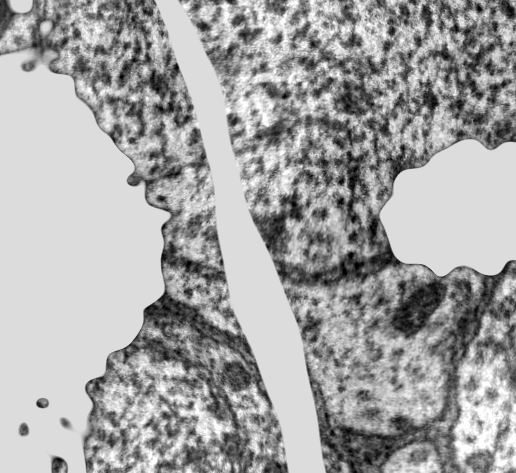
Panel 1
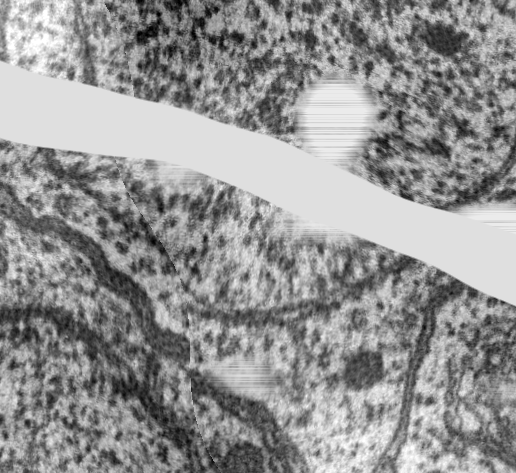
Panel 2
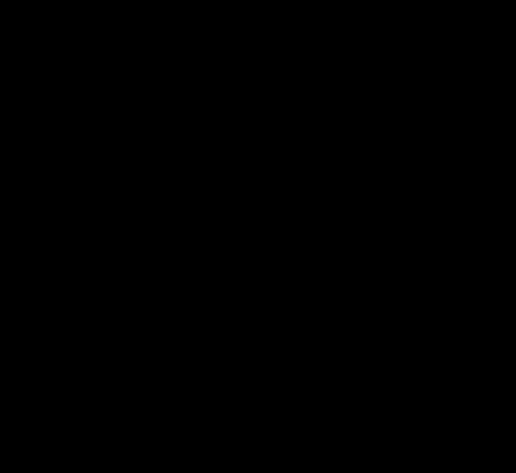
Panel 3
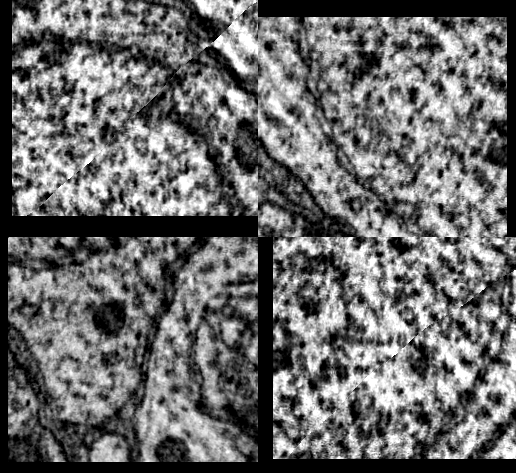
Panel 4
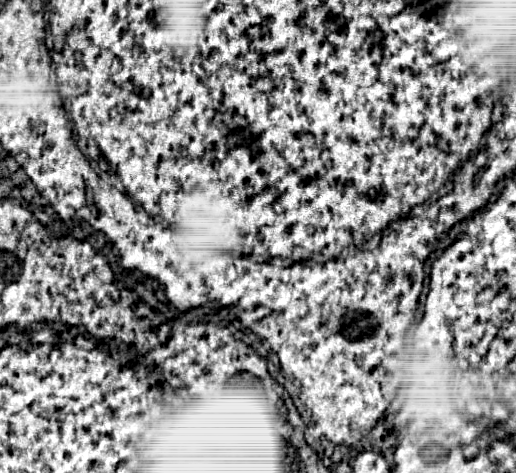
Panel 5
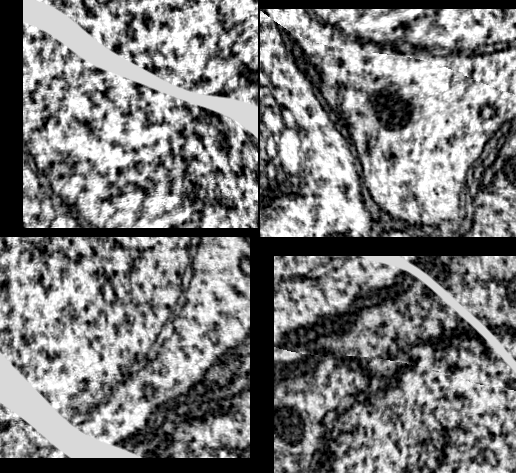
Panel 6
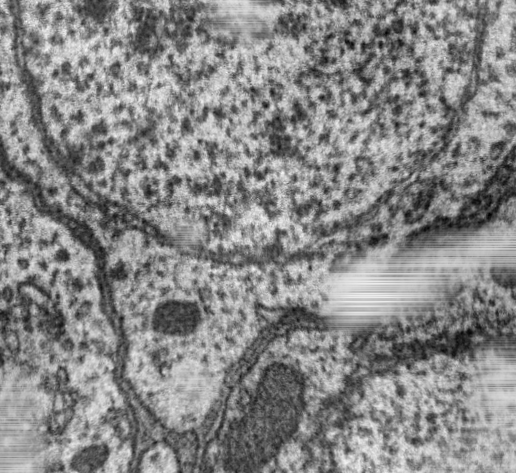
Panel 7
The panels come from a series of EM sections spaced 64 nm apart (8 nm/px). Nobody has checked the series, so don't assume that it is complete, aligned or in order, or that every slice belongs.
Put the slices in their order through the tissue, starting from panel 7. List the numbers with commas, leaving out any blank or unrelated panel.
7, 5, 2, 4, 6, 1

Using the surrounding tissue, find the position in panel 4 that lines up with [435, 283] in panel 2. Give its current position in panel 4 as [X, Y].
[164, 244]

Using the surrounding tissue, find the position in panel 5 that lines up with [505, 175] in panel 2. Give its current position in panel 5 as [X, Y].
[481, 160]

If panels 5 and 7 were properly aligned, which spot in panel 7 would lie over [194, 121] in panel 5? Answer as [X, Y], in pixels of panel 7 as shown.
[324, 132]

